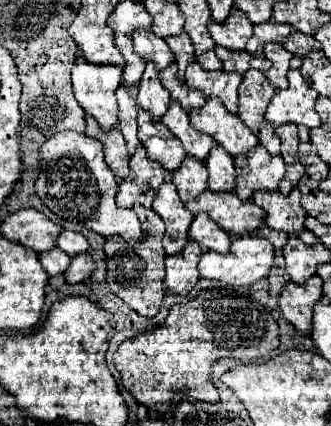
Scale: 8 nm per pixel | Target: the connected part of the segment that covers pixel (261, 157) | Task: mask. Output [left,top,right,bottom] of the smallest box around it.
[236,146,286,200]

